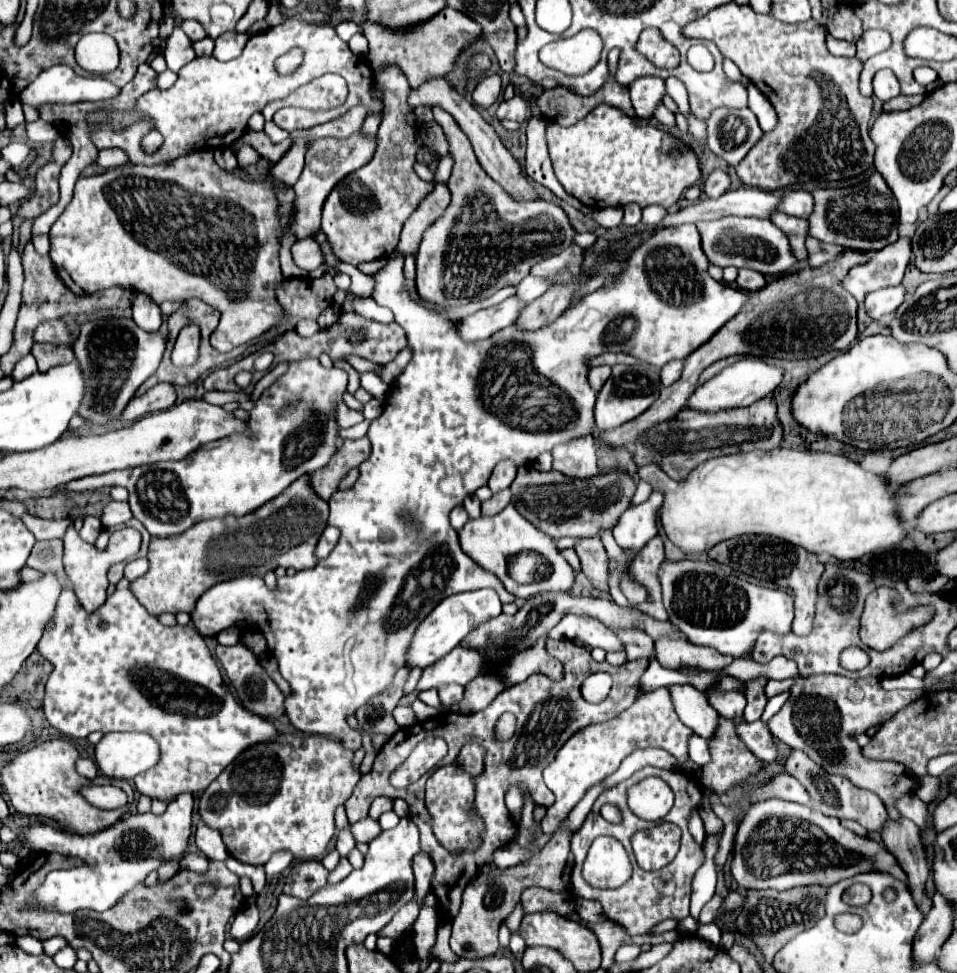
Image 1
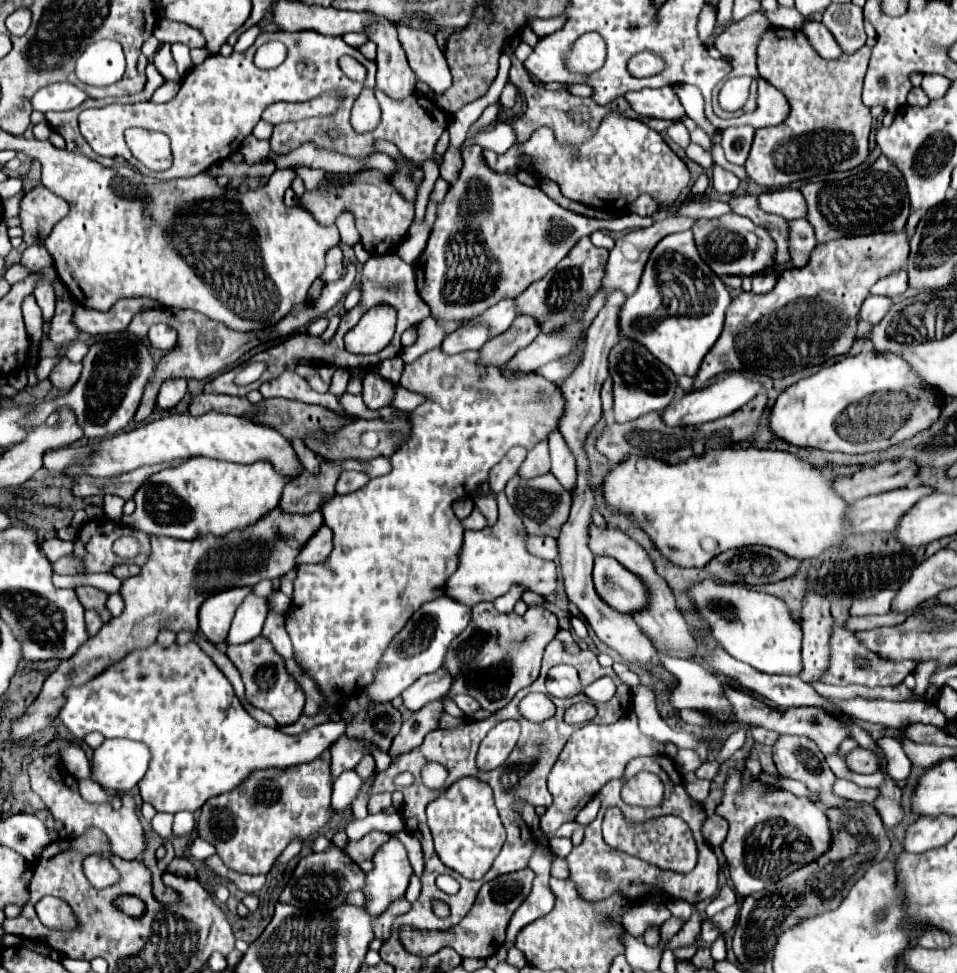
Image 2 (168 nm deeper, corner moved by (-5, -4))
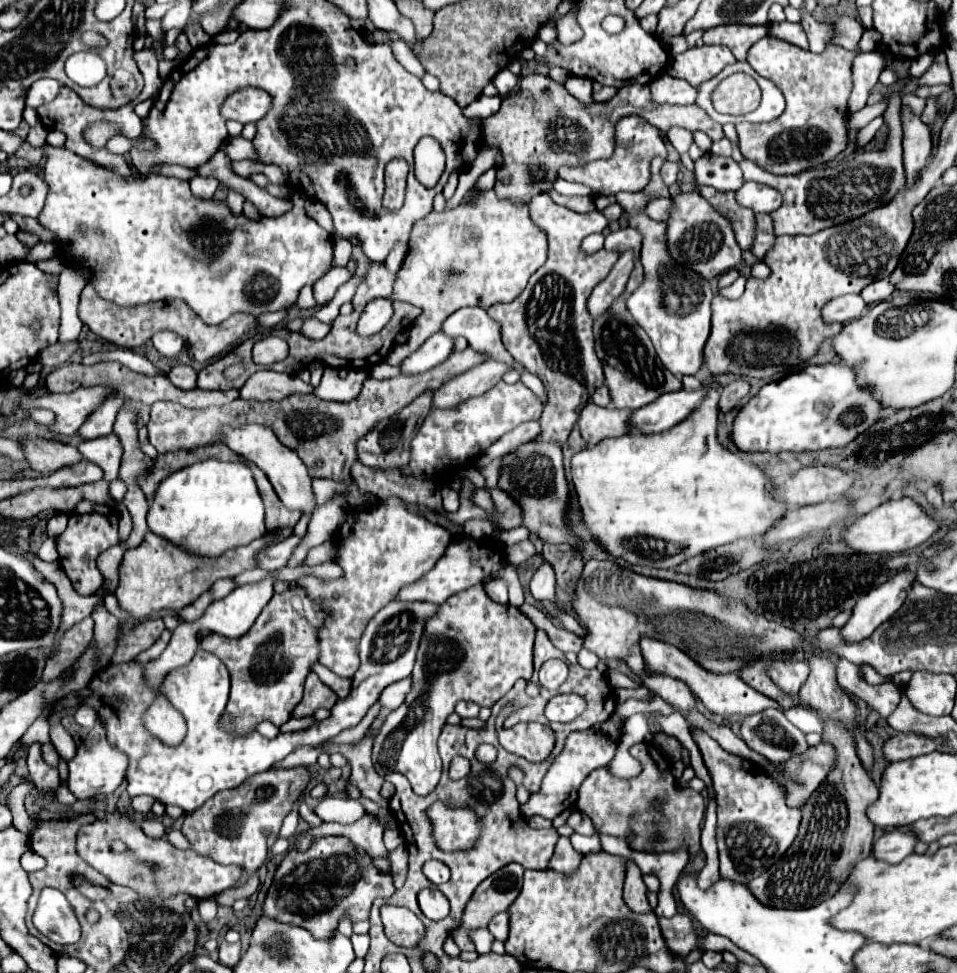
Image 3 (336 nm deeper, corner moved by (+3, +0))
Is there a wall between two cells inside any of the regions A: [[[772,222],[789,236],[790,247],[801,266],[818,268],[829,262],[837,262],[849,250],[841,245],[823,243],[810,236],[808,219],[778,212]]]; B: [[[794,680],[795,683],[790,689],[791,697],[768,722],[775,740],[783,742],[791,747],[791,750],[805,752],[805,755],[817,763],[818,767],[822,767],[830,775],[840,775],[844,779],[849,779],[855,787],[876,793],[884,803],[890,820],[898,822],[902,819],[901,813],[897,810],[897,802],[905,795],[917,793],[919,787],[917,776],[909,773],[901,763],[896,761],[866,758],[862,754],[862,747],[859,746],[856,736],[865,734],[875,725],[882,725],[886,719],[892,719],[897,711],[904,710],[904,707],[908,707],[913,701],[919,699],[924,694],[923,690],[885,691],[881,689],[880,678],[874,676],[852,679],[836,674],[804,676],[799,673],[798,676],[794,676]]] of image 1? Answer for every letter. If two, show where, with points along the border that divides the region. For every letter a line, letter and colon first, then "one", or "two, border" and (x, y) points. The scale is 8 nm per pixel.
A: two, border (809, 236), (805, 240), (808, 252), (807, 264)
B: one

